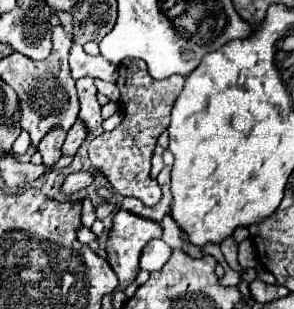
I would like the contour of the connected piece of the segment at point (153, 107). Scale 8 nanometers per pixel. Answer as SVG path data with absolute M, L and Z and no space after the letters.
M123 60L119 64L119 78L117 88L121 92L119 110L125 114L121 124L111 130L103 132L89 144L89 158L95 170L99 170L123 196L135 196L145 206L153 206L161 200L161 186L157 180L151 178L151 156L157 146L157 138L169 126L169 112L173 102L183 90L185 78L175 74L167 80L155 80L147 72L147 64L143 60Z

